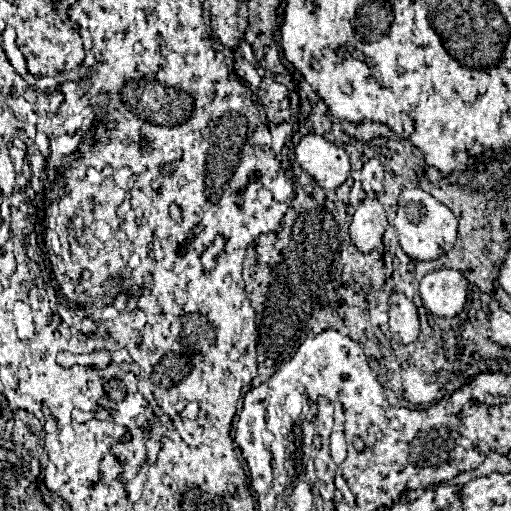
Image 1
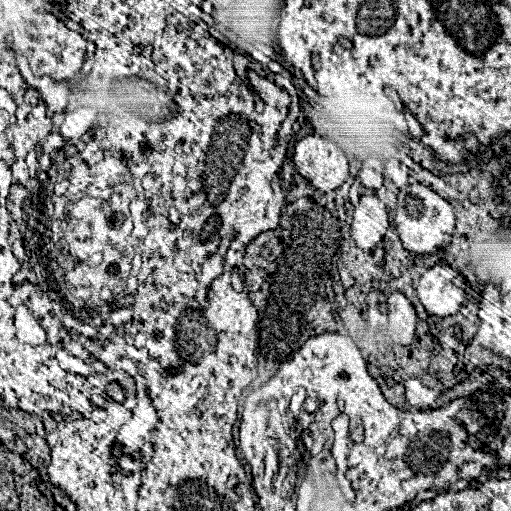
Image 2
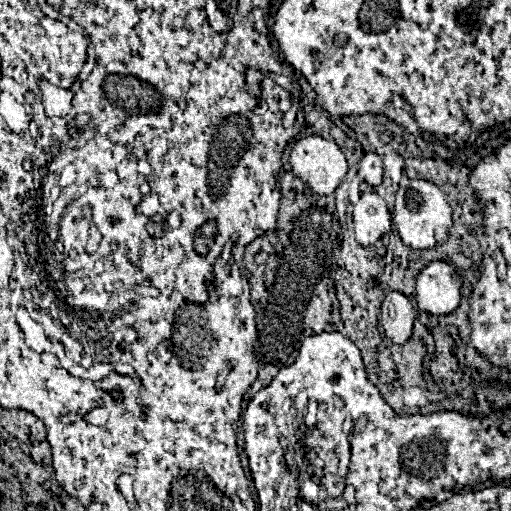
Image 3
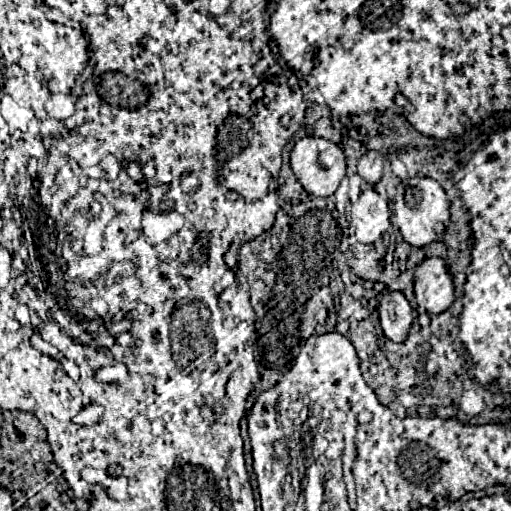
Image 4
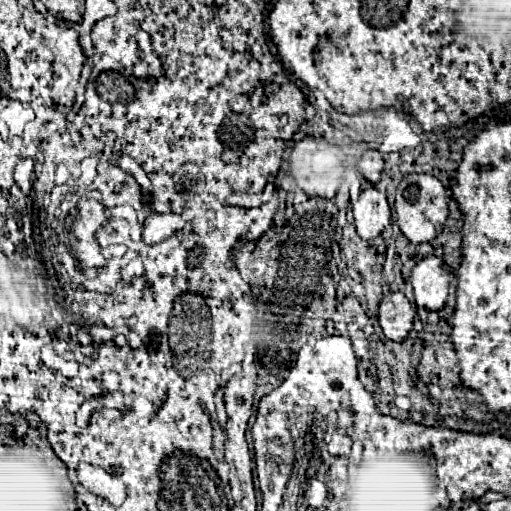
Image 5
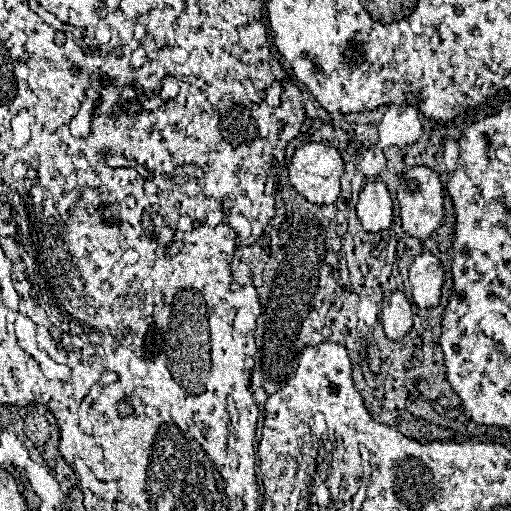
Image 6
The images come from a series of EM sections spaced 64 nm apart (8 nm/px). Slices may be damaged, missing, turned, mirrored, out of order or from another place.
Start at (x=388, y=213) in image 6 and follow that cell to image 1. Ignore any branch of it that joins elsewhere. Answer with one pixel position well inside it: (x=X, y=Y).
(x=370, y=221)

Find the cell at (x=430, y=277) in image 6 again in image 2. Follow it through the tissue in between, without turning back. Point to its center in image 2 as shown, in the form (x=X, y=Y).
(x=441, y=289)

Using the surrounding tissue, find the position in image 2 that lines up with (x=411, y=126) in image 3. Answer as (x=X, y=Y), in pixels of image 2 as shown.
(x=411, y=126)

